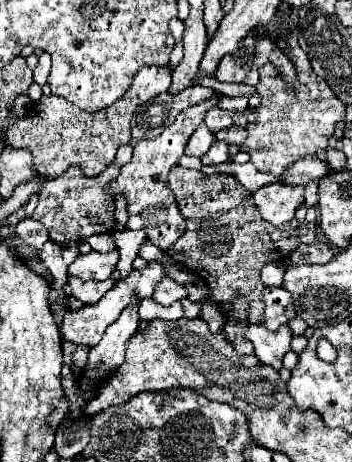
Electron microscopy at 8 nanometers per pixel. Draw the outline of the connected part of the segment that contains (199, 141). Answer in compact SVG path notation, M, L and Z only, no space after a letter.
M199 125L195 129L195 133L191 135L189 143L187 143L185 155L189 155L189 157L203 157L209 151L213 141L215 141L215 135L207 129L207 125Z

